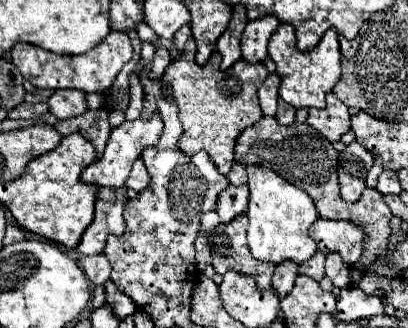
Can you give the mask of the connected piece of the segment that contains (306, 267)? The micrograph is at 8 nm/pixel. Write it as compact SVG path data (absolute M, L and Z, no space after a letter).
M316 251L314 257L310 257L310 261L304 261L300 265L298 271L304 273L304 275L310 275L316 281L320 281L324 277L324 261L326 261L326 255L320 253L320 251Z

